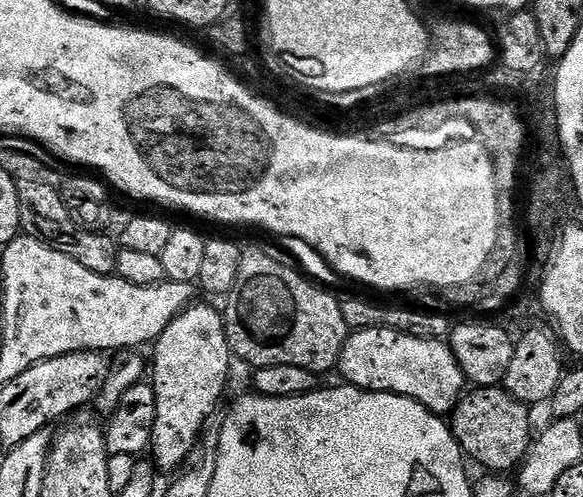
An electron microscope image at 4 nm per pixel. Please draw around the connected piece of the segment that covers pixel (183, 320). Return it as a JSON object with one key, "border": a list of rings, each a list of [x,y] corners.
{"border":[[[202,301],[186,307],[186,309],[184,309],[183,312],[167,326],[165,333],[161,333],[161,337],[155,340],[153,350],[155,350],[155,379],[153,378],[153,386],[155,388],[155,396],[157,397],[157,421],[153,425],[153,437],[151,438],[149,455],[160,472],[173,471],[172,473],[175,473],[187,463],[190,456],[194,453],[194,449],[199,443],[203,428],[206,423],[210,421],[211,417],[216,414],[217,409],[215,409],[215,406],[218,405],[219,398],[222,397],[223,390],[227,387],[227,374],[231,371],[233,356],[231,353],[231,346],[227,340],[227,330],[223,324],[223,315],[221,314],[220,308],[218,311],[217,308],[210,307],[209,304],[202,303]]]}

